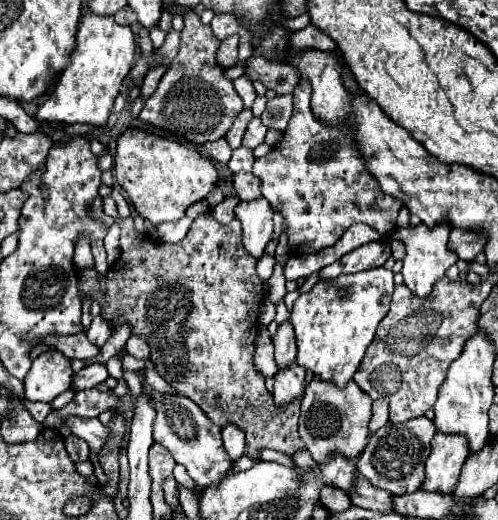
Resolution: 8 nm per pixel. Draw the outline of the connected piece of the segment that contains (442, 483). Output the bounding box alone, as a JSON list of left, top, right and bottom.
[423,431,469,493]

